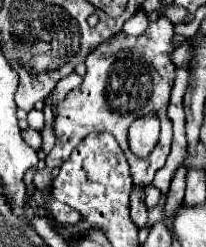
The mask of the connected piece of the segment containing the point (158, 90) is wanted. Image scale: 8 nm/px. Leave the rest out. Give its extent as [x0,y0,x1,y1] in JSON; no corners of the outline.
[33,16,175,196]

